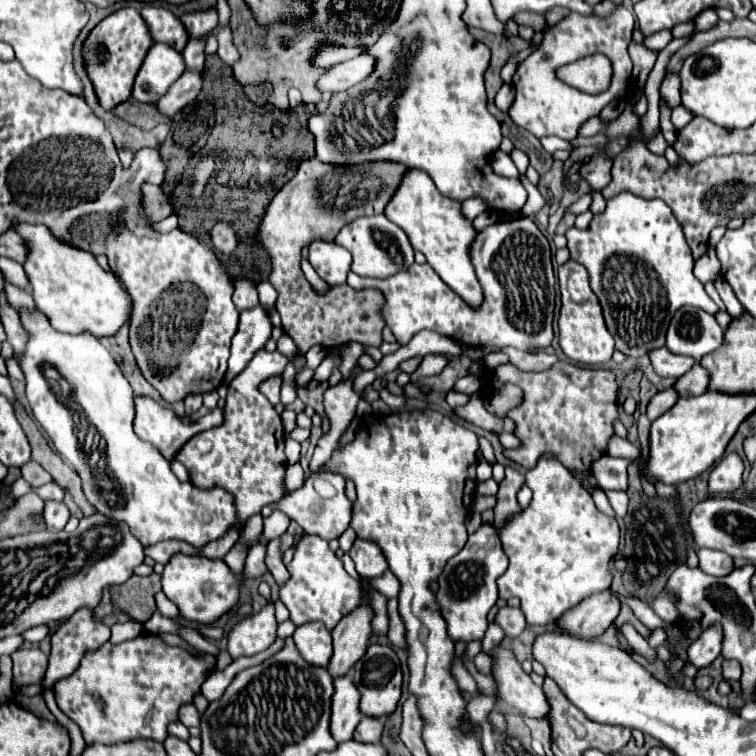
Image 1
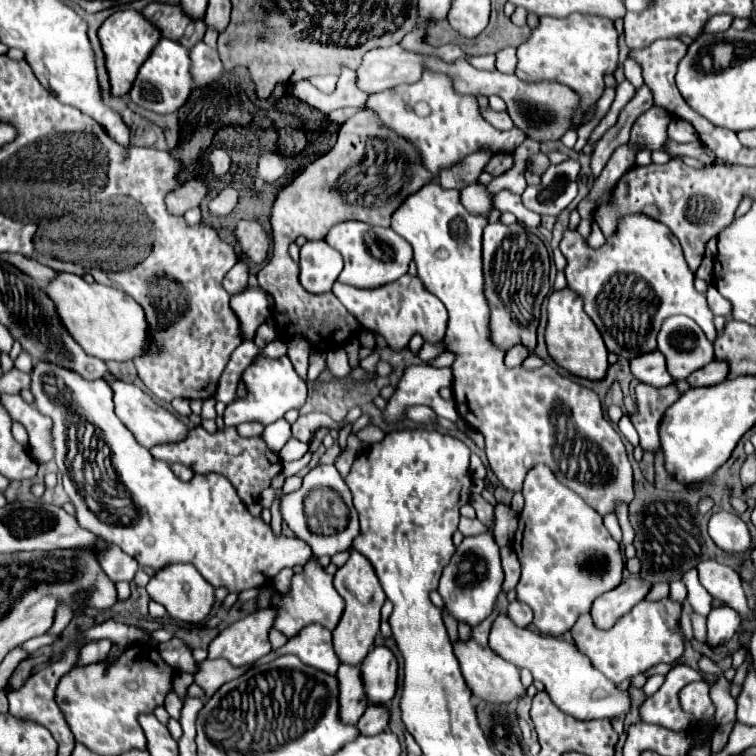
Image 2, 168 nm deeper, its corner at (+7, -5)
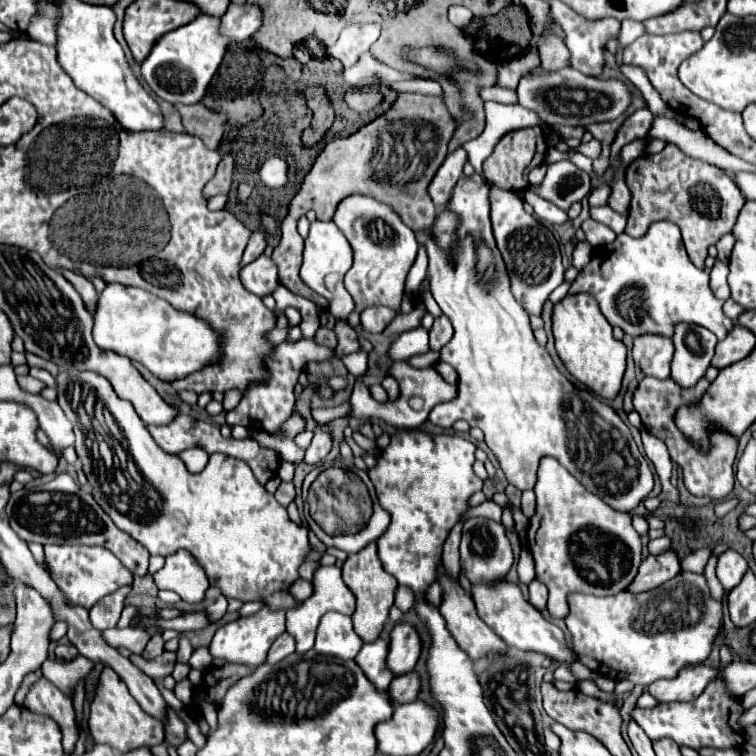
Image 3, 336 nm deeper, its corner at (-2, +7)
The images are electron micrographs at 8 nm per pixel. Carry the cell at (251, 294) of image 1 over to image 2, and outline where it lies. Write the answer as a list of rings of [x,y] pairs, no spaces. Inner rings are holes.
[[[240,260],[236,262],[236,266],[232,266],[232,270],[224,276],[224,288],[228,294],[238,294],[246,288],[248,284],[248,266]]]

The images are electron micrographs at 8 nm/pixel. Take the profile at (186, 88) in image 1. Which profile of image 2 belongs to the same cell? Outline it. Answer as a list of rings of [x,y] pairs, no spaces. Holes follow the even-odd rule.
[[[200,40],[192,48],[192,76],[194,86],[208,86],[220,78],[224,72],[224,64],[220,60],[218,50],[212,50],[204,40]]]

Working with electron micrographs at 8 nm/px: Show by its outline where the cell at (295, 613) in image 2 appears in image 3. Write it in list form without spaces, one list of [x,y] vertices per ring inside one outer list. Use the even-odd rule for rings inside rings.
[[[321,566],[315,570],[313,574],[313,594],[299,604],[299,608],[293,608],[287,612],[287,632],[291,636],[295,636],[297,640],[297,652],[307,652],[313,648],[313,642],[315,642],[315,630],[317,630],[317,624],[319,624],[319,618],[333,610],[333,612],[339,612],[339,614],[347,614],[351,616],[351,612],[355,610],[356,599],[353,596],[353,592],[345,586],[343,578],[341,578],[341,570],[337,566]]]

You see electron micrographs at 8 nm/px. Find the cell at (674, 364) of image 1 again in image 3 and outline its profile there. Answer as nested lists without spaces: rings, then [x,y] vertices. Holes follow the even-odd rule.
[[[639,336],[633,344],[633,360],[643,374],[659,380],[669,378],[669,366],[673,360],[673,340],[663,336]]]

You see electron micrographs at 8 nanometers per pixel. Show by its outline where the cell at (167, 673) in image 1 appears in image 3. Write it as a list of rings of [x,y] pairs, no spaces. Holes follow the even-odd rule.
[[[105,666],[100,673],[99,684],[95,688],[95,698],[91,702],[89,730],[97,744],[109,744],[121,754],[141,746],[157,746],[165,738],[163,724],[159,724],[159,720],[151,720],[151,716],[147,716],[139,708],[139,704],[135,704],[135,698],[127,692],[127,686],[123,684],[123,680],[108,666]]]

